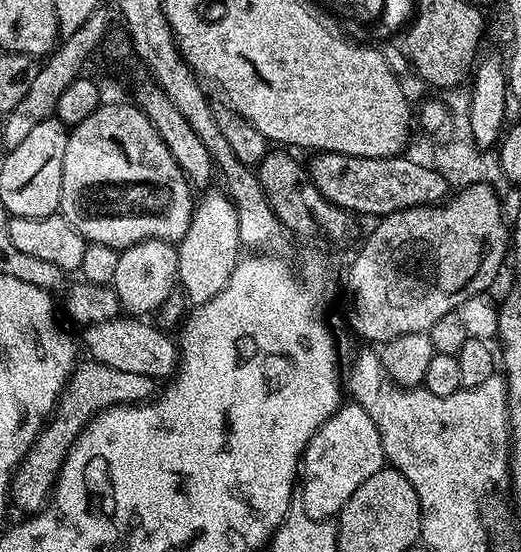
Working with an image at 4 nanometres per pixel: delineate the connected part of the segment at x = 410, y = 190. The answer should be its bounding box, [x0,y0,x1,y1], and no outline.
[307,152,451,219]

